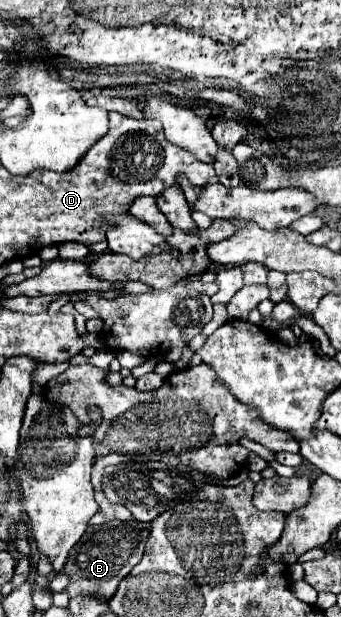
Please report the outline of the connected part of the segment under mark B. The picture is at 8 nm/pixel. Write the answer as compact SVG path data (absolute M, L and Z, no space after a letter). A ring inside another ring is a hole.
M109 521L105 525L93 525L85 531L85 537L73 547L69 553L69 561L65 565L65 573L69 575L67 591L71 597L77 595L101 595L113 597L121 579L141 561L143 549L149 537L149 523L139 521Z

